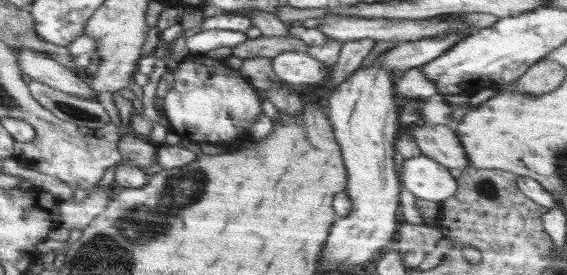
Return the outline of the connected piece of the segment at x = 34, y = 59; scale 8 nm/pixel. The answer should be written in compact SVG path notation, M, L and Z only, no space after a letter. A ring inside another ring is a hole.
M18 49L16 57L20 71L22 74L28 74L31 80L48 84L68 95L74 94L86 99L97 98L97 94L89 85L88 78L55 62L45 53Z

